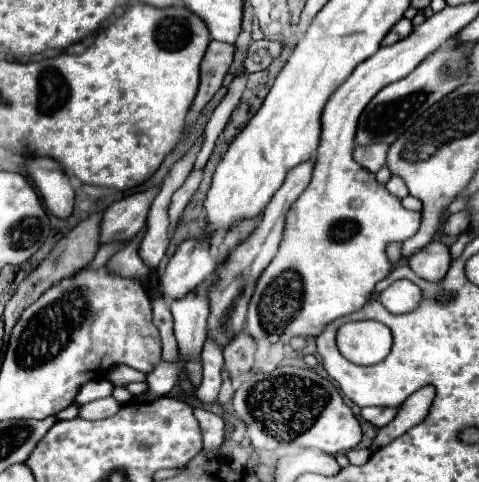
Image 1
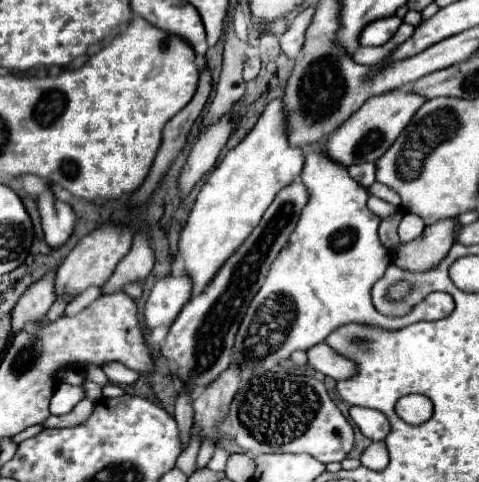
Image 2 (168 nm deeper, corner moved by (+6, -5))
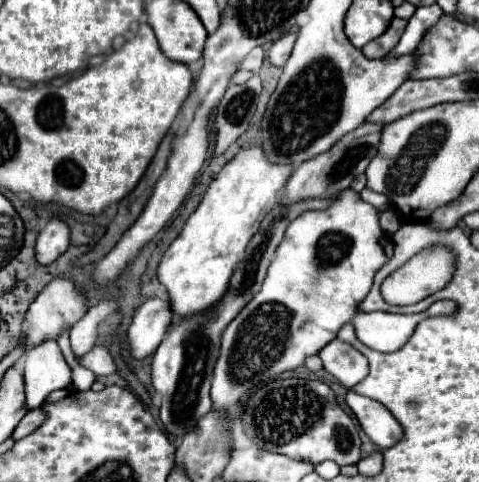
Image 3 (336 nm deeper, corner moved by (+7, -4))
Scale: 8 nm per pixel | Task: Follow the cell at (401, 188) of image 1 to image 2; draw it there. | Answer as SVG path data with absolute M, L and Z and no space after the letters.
M374 182L370 188L368 188L368 192L372 192L374 196L378 196L378 198L382 198L382 200L386 200L386 202L390 202L392 206L400 206L400 196L392 190L392 188L388 188L388 186L384 186L384 184L380 184L380 182Z

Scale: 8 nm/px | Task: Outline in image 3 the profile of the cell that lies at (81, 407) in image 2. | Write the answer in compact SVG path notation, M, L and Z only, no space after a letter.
M33 409L33 411L29 411L29 413L19 421L19 425L15 427L15 431L13 431L11 437L13 437L15 441L27 437L29 433L33 433L33 431L41 425L43 419L45 419L45 413L41 413L41 409Z

